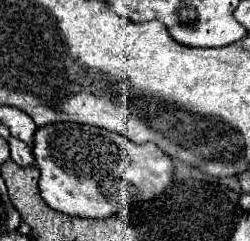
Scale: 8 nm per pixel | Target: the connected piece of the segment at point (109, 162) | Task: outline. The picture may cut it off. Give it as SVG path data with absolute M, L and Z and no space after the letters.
M49 123L39 127L33 139L33 157L41 173L43 201L71 217L109 217L123 211L131 197L149 201L161 195L173 179L173 161L155 143L133 143L121 133L95 125Z

